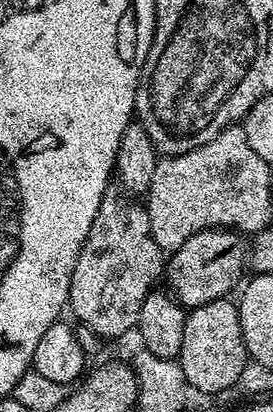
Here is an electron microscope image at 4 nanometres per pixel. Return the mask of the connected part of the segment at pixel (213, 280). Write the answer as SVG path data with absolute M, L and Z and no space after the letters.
M204 229L190 235L181 249L171 250L166 261L167 288L177 301L189 310L211 301L222 301L236 284L241 284L240 276L246 273L249 242L241 234L230 229Z

